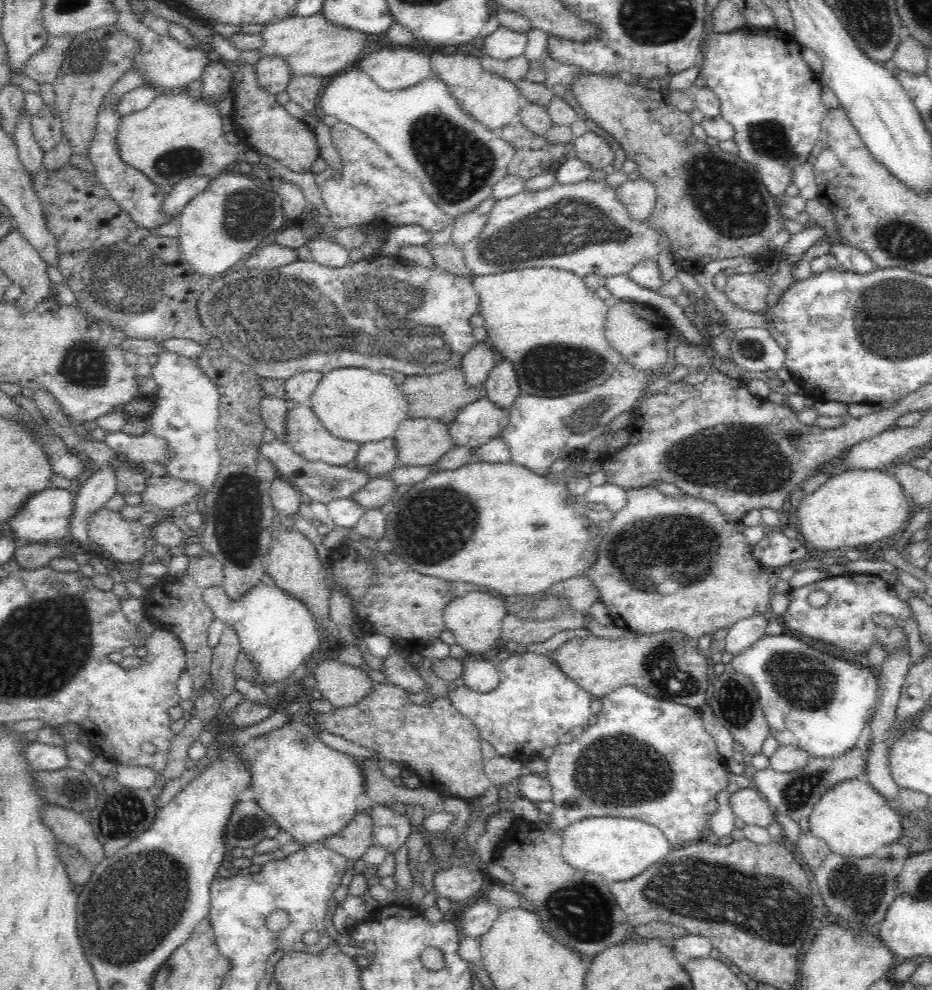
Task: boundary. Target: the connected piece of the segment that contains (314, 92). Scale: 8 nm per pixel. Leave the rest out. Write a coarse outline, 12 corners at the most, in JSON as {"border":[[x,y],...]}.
{"border":[[292,77],[288,101],[321,116],[319,94],[328,79]]}

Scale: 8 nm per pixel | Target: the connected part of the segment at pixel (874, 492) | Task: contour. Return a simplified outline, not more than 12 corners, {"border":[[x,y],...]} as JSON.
{"border":[[890,471],[804,495],[806,543],[838,554],[888,538],[912,509]]}

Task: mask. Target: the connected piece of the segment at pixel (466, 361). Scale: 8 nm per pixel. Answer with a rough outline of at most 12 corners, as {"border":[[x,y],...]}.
{"border":[[486,341],[462,357],[461,371],[469,388],[482,386],[502,360]]}

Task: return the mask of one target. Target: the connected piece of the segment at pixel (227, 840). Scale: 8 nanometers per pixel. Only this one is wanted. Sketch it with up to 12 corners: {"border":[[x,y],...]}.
{"border":[[253,800],[236,802],[222,827],[229,848],[250,848],[274,825]]}

